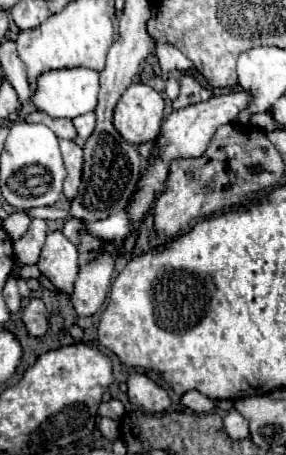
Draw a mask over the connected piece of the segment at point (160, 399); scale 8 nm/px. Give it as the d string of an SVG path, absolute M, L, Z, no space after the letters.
M130 375L128 377L128 399L142 407L148 413L162 413L170 407L170 397L168 393L158 387L152 379L148 379L146 375Z

